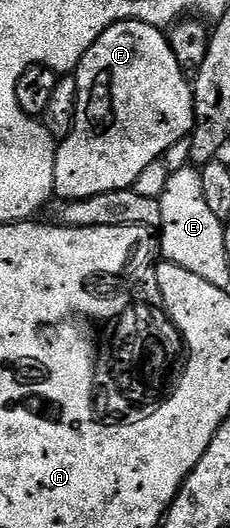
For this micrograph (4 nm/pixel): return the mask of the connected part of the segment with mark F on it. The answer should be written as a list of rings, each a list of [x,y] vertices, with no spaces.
[[[117,21],[112,27],[88,47],[84,59],[78,64],[76,70],[78,79],[78,110],[76,111],[76,123],[72,127],[69,135],[57,146],[56,155],[56,175],[54,176],[54,192],[63,202],[79,201],[95,197],[108,191],[120,191],[137,186],[137,181],[141,179],[142,172],[153,163],[154,160],[162,159],[169,148],[176,143],[187,140],[191,131],[194,130],[194,90],[188,80],[188,73],[182,69],[177,57],[170,46],[170,38],[159,26],[149,25],[143,21]]]

